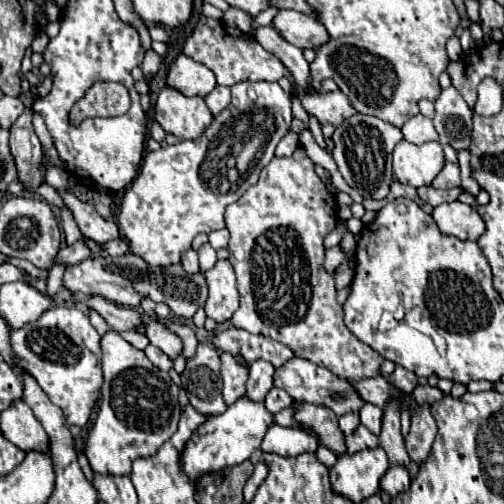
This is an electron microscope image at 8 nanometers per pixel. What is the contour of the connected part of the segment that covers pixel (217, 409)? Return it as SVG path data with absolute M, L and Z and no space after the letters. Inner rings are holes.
M207 343L197 345L195 357L187 361L181 373L183 389L187 391L189 403L199 413L221 415L227 405L221 397L221 375L219 375L219 353Z

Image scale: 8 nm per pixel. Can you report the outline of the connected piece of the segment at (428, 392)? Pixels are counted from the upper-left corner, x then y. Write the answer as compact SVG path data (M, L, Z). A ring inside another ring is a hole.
M417 385L417 387L413 389L413 399L415 399L415 401L425 401L427 405L431 405L433 401L437 401L437 399L441 399L441 397L443 397L443 393L441 393L437 387Z

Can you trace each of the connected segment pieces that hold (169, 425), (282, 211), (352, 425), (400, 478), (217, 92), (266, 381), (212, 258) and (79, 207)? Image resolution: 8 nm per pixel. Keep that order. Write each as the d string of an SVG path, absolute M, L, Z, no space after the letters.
M107 331L101 339L101 351L103 351L103 389L101 389L101 403L99 413L95 417L95 423L87 437L87 459L91 463L93 473L101 475L129 475L131 463L137 457L145 457L155 453L171 435L177 431L181 407L177 401L177 385L169 379L167 373L159 371L143 351L131 347L123 337L119 337L115 331Z
M295 149L291 157L271 159L267 167L261 169L259 181L245 191L245 195L231 203L225 211L225 223L231 233L229 239L229 263L237 275L237 287L241 295L241 307L231 317L231 323L237 329L249 333L261 333L283 345L311 363L331 369L337 377L347 377L349 381L359 381L379 375L379 365L383 357L373 351L369 345L361 343L343 323L343 309L335 301L333 275L323 269L323 239L337 223L335 217L335 199L329 195L321 179L315 175L311 159L305 155L305 149Z
M353 411L345 413L345 415L339 419L339 427L341 427L341 431L343 431L345 435L353 433L353 429L357 429L357 425L359 425L359 423L361 423L361 421L359 421L359 415L357 415L357 413L353 413Z
M391 465L381 479L381 489L391 497L397 497L403 491L409 491L409 485L411 485L411 477L407 467L403 465Z
M217 85L207 97L205 97L205 103L207 107L211 109L211 113L221 113L231 101L231 93L229 93L229 87L223 87L223 85Z
M255 361L249 367L249 381L247 381L247 397L253 401L263 401L269 389L273 387L273 373L275 367L269 361Z
M209 243L201 245L201 249L197 251L197 255L199 255L201 271L207 271L207 269L211 269L217 263L217 253L215 253L215 249Z
M73 191L63 195L63 201L67 203L67 207L73 211L73 217L81 229L81 233L93 241L109 241L119 237L119 229L115 225L115 221L107 221L103 219L93 203L81 203L79 199L75 199Z

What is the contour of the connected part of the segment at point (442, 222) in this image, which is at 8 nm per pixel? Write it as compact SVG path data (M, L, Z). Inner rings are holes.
M443 203L433 209L433 219L441 233L463 241L477 241L485 233L485 223L471 205Z

